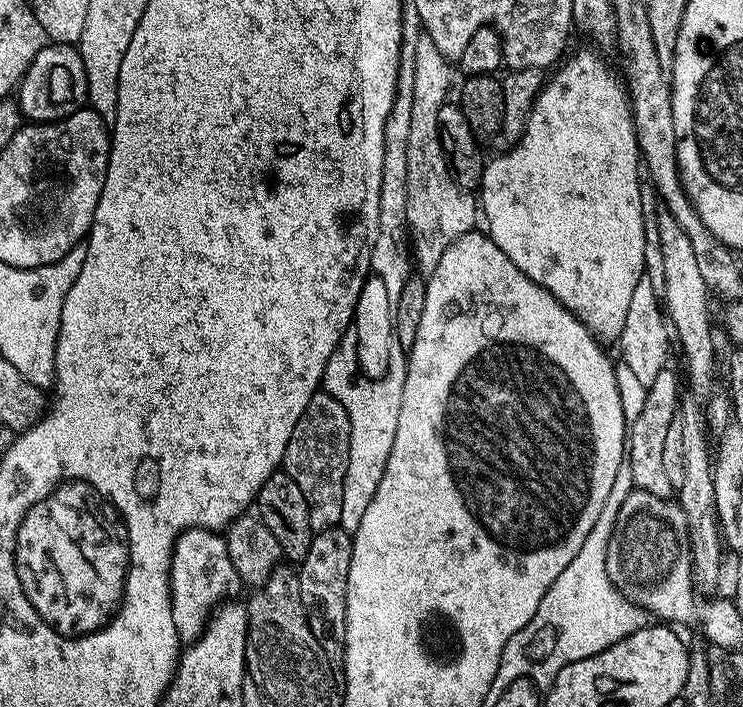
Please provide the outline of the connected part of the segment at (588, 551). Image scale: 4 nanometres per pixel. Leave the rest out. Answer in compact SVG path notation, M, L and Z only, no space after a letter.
M615 503L604 505L602 514L598 514L586 538L588 548L582 548L584 556L570 562L570 566L562 570L564 576L558 574L542 598L534 618L530 618L530 622L526 622L526 626L522 626L522 630L518 630L518 634L506 642L500 655L500 669L496 672L497 685L527 678L537 689L547 689L566 666L614 646L614 642L634 634L634 630L645 625L644 609L630 603L620 589L613 586L606 570L606 559L600 560L600 548L608 548L612 537L608 524L615 526L616 510Z

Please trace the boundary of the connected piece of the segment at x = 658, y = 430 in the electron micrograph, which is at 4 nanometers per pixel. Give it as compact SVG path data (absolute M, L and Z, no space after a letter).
M666 366L660 371L658 378L650 382L643 395L642 414L631 424L626 436L626 458L633 467L633 482L639 491L647 492L650 488L664 488L671 493L673 488L662 468L662 456L668 448L667 434L670 432L670 424L678 416L678 409L682 404L680 380L671 372L671 367Z

